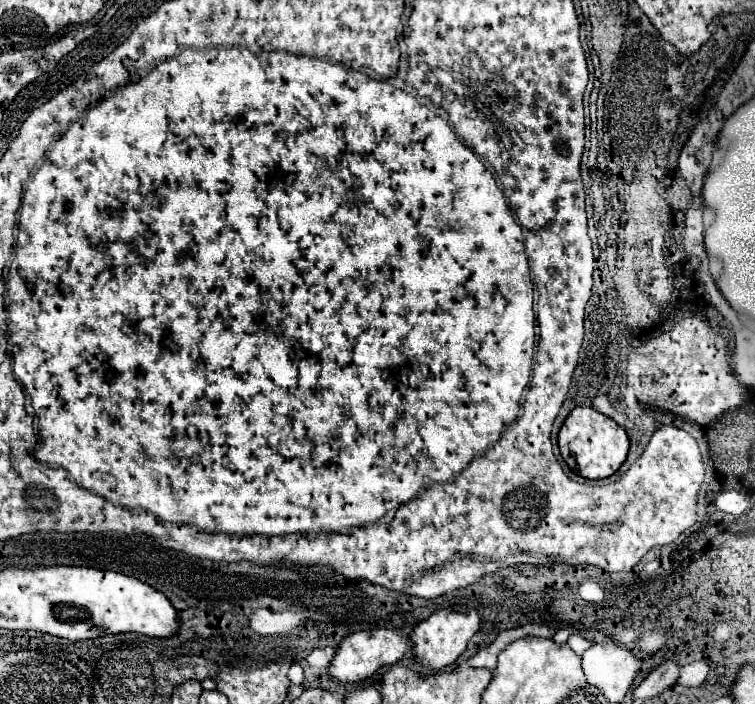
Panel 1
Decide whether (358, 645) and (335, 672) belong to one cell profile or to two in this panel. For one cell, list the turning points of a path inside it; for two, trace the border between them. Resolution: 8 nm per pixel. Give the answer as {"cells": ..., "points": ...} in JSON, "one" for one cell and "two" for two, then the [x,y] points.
{"cells":"one","points":[[349,639]]}

